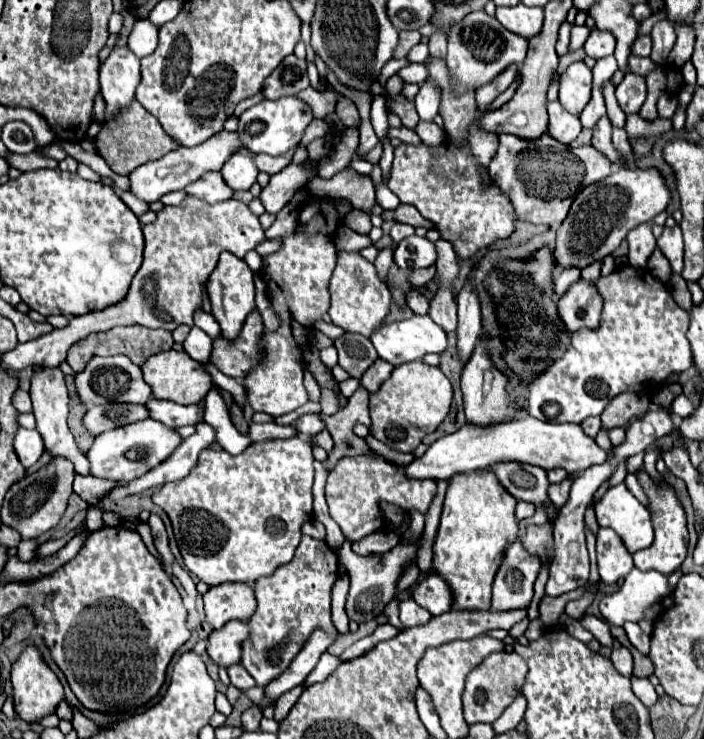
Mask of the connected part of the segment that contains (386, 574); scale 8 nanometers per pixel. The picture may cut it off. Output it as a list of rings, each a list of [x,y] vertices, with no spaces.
[[[345,540],[343,548],[339,550],[339,562],[343,562],[343,566],[345,566],[345,570],[347,570],[349,578],[351,578],[351,588],[349,588],[347,604],[345,604],[349,620],[355,620],[355,622],[361,624],[361,622],[373,620],[377,614],[383,612],[381,602],[383,602],[383,608],[385,608],[385,604],[395,596],[395,584],[397,584],[397,580],[401,576],[401,570],[405,568],[407,562],[415,560],[417,546],[419,546],[419,542],[399,544],[391,552],[385,554],[385,560],[379,560],[379,558],[371,558],[371,556],[357,556],[351,550],[351,544]]]

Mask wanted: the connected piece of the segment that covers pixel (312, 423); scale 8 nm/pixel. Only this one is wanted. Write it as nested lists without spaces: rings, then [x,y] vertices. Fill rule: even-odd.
[[[303,414],[303,416],[299,416],[297,420],[295,420],[295,430],[301,434],[301,436],[305,436],[305,438],[309,438],[309,436],[315,436],[317,432],[321,432],[323,428],[325,428],[325,424],[321,422],[321,418],[317,416],[317,414]]]

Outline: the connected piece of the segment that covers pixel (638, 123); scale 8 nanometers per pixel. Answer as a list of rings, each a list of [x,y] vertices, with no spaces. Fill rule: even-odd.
[[[639,114],[627,116],[627,124],[625,124],[625,132],[629,138],[655,138],[667,130],[671,130],[671,120],[657,118],[653,122],[647,122],[639,118]]]

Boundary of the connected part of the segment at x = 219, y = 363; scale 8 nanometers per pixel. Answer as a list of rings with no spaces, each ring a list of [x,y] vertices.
[[[253,310],[235,340],[227,340],[225,336],[219,336],[213,340],[211,350],[211,364],[217,366],[223,374],[241,380],[245,372],[253,364],[259,362],[259,336],[263,332],[263,322],[257,310]]]

